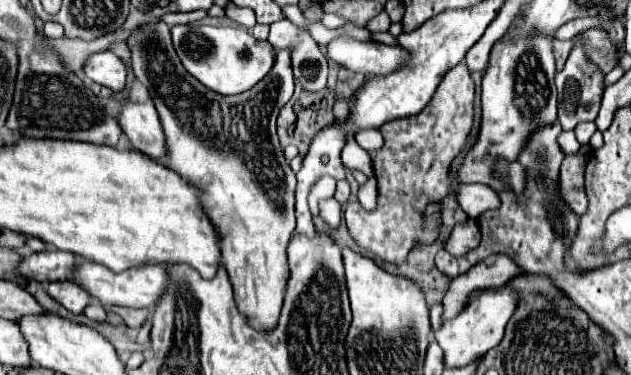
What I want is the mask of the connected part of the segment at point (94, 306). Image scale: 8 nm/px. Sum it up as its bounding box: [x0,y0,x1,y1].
[84,301,106,321]

